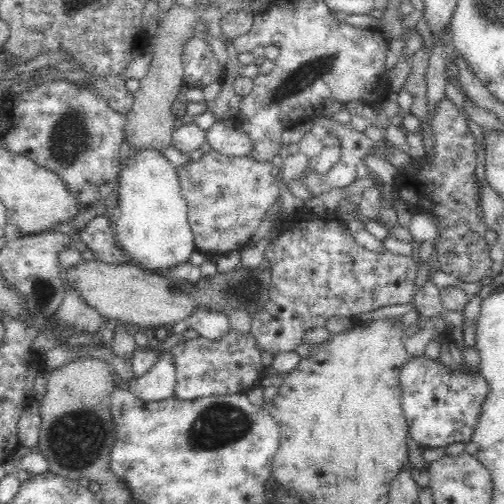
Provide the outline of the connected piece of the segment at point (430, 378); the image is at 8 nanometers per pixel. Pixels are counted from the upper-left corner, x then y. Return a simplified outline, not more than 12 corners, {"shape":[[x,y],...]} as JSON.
{"shape":[[412,358],[400,374],[410,438],[468,443],[490,385]]}

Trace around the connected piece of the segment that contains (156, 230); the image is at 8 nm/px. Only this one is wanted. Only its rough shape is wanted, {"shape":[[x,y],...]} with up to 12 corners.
{"shape":[[130,149],[112,222],[132,262],[158,272],[196,249],[177,167]]}

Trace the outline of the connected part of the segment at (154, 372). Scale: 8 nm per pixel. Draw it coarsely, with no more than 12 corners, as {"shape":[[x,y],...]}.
{"shape":[[172,352],[135,379],[132,390],[146,402],[173,396],[176,367]]}

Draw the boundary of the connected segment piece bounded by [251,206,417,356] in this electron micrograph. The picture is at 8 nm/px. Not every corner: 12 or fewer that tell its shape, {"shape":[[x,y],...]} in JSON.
{"shape":[[303,206],[265,249],[261,353],[411,302],[414,259]]}

